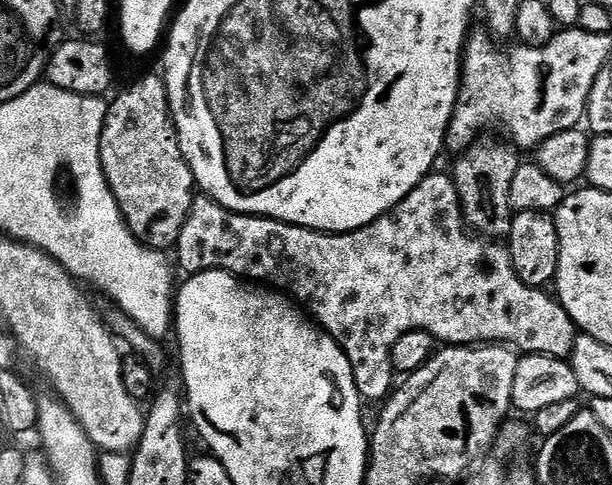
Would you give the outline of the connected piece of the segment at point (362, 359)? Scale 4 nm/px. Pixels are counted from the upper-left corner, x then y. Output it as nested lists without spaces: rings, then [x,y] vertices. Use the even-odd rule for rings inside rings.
[[[429,173],[426,178],[420,184],[413,189],[413,191],[407,195],[396,206],[394,209],[390,209],[383,215],[382,217],[378,217],[374,220],[370,225],[366,225],[362,229],[358,229],[357,231],[347,231],[345,235],[330,235],[326,231],[312,231],[309,227],[299,227],[298,225],[294,225],[293,223],[282,223],[279,219],[270,219],[267,217],[261,217],[259,215],[239,215],[236,211],[227,211],[222,205],[218,205],[212,199],[207,197],[196,197],[192,200],[192,208],[190,209],[190,213],[186,217],[186,225],[182,225],[182,233],[178,237],[178,241],[176,242],[174,248],[174,254],[176,254],[175,262],[178,264],[180,262],[180,267],[184,270],[184,273],[188,275],[197,275],[200,271],[229,271],[232,275],[239,275],[243,277],[245,280],[248,281],[255,281],[257,284],[260,285],[271,285],[273,288],[279,289],[281,292],[287,293],[323,330],[327,331],[328,336],[338,344],[338,346],[344,350],[346,353],[346,357],[350,361],[350,369],[354,373],[354,381],[356,382],[356,388],[358,389],[358,393],[360,394],[361,400],[368,401],[368,399],[380,399],[379,401],[387,400],[390,392],[393,390],[394,382],[392,383],[392,378],[394,378],[394,372],[392,369],[392,350],[394,349],[394,341],[398,341],[398,337],[402,337],[402,333],[410,333],[411,331],[425,331],[426,333],[430,333],[432,338],[439,341],[441,344],[444,345],[479,345],[482,343],[503,343],[505,345],[511,345],[517,352],[520,353],[527,353],[530,355],[553,355],[554,357],[558,357],[559,359],[568,359],[569,356],[572,354],[572,346],[574,345],[574,341],[576,340],[578,334],[578,328],[575,323],[573,323],[570,316],[566,313],[566,309],[555,299],[551,294],[548,296],[549,293],[547,290],[538,288],[538,287],[527,287],[524,282],[520,280],[518,277],[518,273],[514,273],[514,265],[510,261],[510,253],[508,252],[507,246],[503,242],[500,241],[493,241],[491,239],[483,238],[475,233],[473,233],[469,228],[466,226],[464,217],[460,213],[460,198],[458,197],[458,193],[456,192],[456,186],[454,185],[454,181],[452,180],[451,174],[444,173],[444,175],[436,175],[437,173]]]

